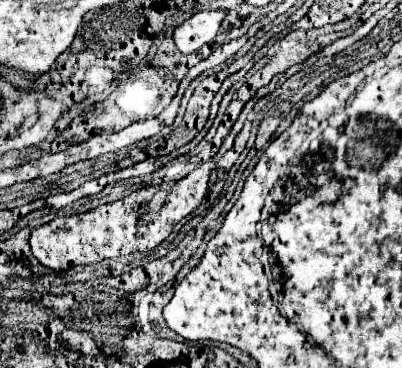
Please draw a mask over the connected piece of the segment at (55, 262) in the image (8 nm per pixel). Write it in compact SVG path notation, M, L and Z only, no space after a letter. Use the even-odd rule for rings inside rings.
M233 132L223 140L219 152L215 154L215 160L209 160L201 164L197 170L189 172L185 178L171 182L171 184L159 184L159 186L147 186L131 196L103 204L99 208L93 208L83 214L73 214L67 218L55 218L47 224L37 226L31 232L31 250L35 258L53 270L67 270L71 266L79 264L95 264L101 260L117 258L117 256L129 256L135 252L151 252L155 246L159 246L169 234L171 228L185 218L189 212L193 212L205 192L209 182L209 172L213 170L213 164L233 146L233 138L237 132Z

